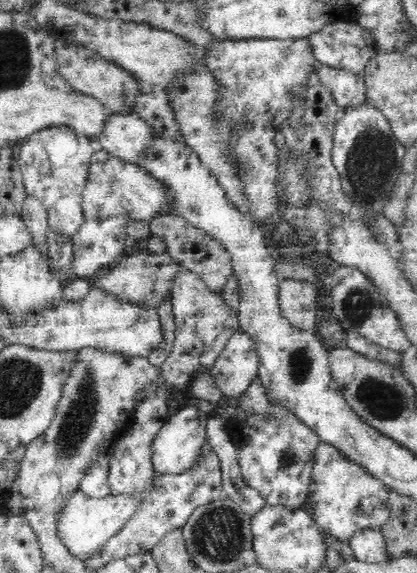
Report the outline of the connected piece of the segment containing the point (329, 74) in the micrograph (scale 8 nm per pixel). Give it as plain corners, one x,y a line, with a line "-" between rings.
321,63
317,64
315,78
332,90
340,107
357,105
367,99
367,83
362,72

